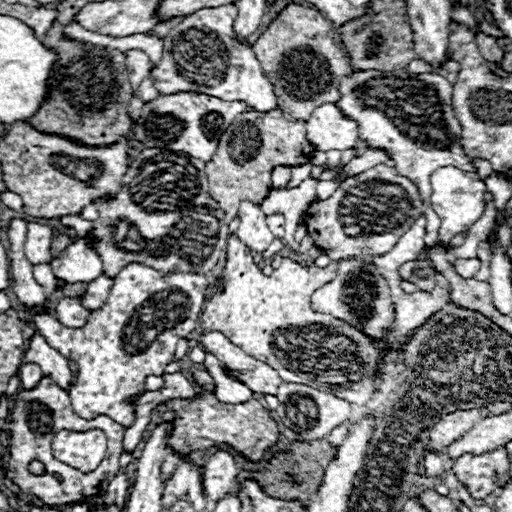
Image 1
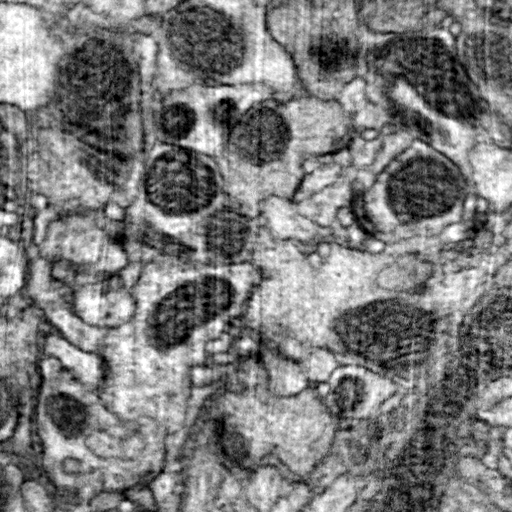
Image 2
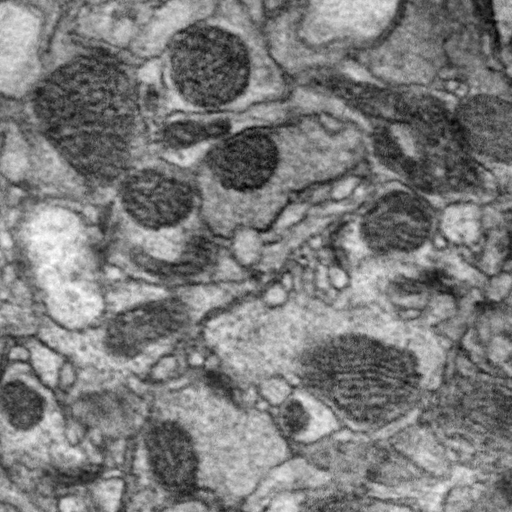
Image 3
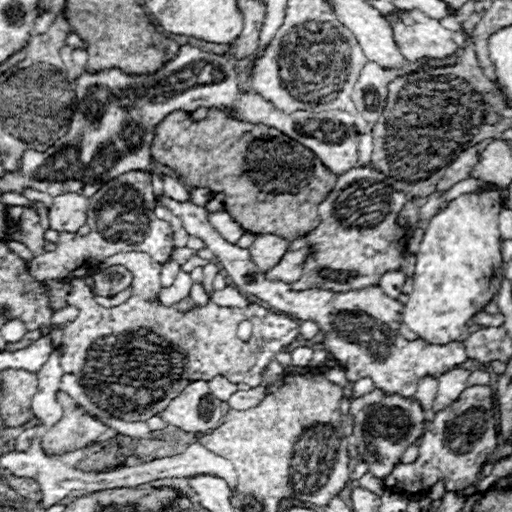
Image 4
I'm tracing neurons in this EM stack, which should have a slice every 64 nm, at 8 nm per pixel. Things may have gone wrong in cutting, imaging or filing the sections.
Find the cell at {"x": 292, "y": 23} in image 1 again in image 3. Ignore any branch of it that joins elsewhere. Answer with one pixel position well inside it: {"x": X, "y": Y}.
{"x": 280, "y": 32}

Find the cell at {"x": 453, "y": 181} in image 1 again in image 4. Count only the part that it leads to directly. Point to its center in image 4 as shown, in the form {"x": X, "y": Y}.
{"x": 70, "y": 212}

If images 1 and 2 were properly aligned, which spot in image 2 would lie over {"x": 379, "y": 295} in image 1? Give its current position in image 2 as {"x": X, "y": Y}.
{"x": 433, "y": 273}

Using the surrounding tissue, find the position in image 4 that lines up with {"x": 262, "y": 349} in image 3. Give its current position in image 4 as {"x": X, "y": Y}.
{"x": 238, "y": 347}

